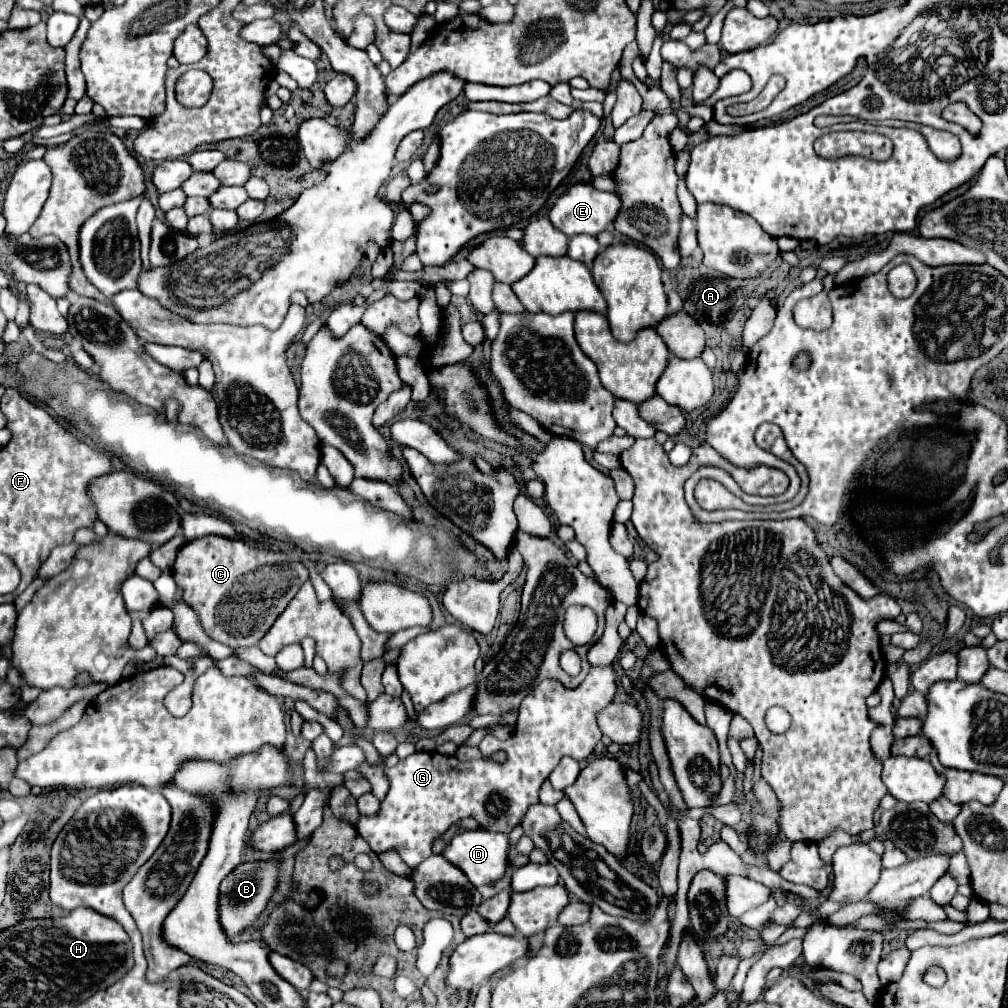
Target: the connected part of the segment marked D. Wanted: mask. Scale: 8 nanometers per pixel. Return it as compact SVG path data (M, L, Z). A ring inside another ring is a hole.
M485 829L455 835L451 839L451 843L447 845L447 849L443 851L443 855L453 865L459 865L459 869L463 869L463 873L469 877L469 881L475 887L489 885L489 883L495 883L497 879L501 879L509 867L509 853L511 853L509 835L493 833L493 831L485 831Z

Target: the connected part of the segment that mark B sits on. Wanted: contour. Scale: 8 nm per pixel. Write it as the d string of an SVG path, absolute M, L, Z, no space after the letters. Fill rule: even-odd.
M257 861L257 863L241 863L221 885L219 897L219 911L221 911L221 925L227 929L229 937L237 937L243 933L257 915L265 909L275 885L277 885L277 863L275 861Z

